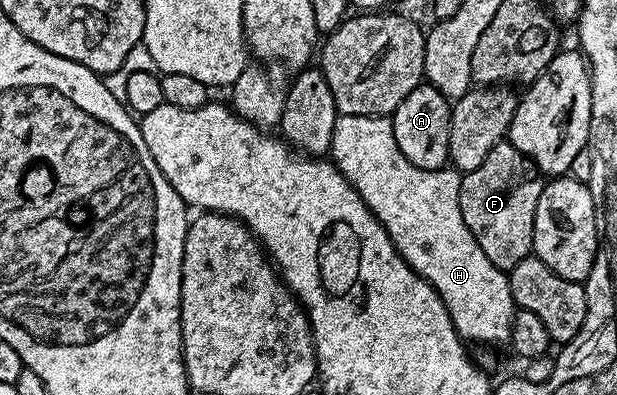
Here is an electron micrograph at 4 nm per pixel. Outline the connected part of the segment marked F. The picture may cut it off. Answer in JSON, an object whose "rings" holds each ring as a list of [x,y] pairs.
{"rings":[[[507,139],[490,147],[485,161],[461,176],[462,219],[466,219],[470,235],[478,239],[478,247],[486,251],[486,259],[490,259],[494,267],[510,271],[532,253],[534,211],[538,211],[538,199],[545,184],[540,168]]]}

